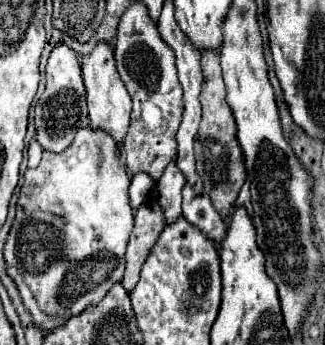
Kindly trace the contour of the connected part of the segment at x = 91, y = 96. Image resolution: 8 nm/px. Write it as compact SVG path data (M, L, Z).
M98 42L94 50L82 60L82 76L86 86L86 100L88 100L88 118L92 128L102 128L108 134L114 136L118 144L122 144L122 138L126 136L130 112L132 112L132 100L126 92L126 86L122 84L122 78L118 76L116 64L114 64L114 48L108 42Z

